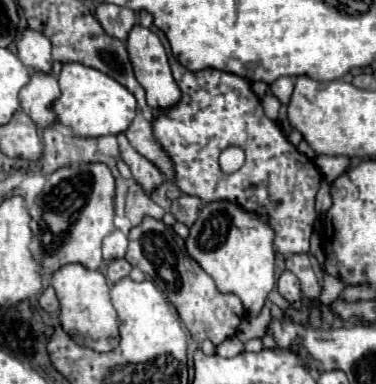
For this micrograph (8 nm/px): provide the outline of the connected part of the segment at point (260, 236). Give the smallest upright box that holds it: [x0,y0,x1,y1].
[185,201,275,315]

